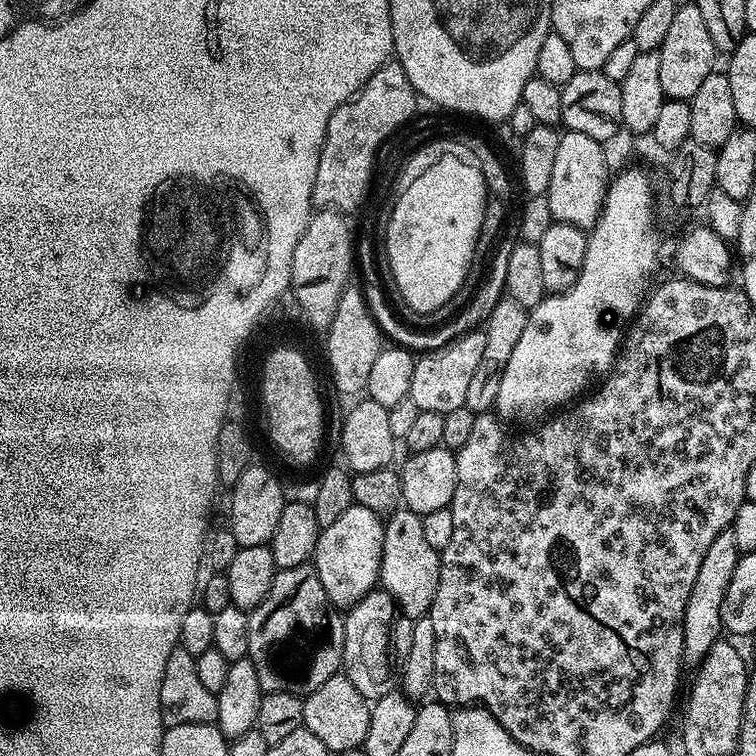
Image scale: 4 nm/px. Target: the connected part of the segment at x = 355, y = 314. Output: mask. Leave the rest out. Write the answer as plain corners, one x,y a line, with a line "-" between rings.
348,286
343,292
326,337
326,356
333,386
344,396
354,398
361,395
366,389
376,358
384,349
384,335
371,315
359,287

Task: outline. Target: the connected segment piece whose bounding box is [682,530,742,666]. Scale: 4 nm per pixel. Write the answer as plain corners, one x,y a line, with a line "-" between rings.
729,530
718,534
713,544
706,550
702,558
702,567
694,578
694,586
690,590
690,598
686,601
686,614
682,626
682,646
684,647
683,663
691,666
699,665
706,658
710,646
721,639
724,623
722,622
722,606
726,598
726,590
730,590
730,577
734,574
734,566
738,566
738,558
742,555
740,547
734,542
734,534

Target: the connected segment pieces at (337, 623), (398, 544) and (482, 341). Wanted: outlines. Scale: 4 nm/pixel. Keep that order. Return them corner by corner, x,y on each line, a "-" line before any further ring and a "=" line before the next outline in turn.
311,563
294,566
293,569
279,569
273,578
273,585
265,600
248,612
248,633
250,646
247,659
258,670
261,693
289,692
301,698
309,696
326,678
337,675
344,663
344,616
336,605
330,602
315,567
=
403,506
384,520
384,545
380,584
383,591
396,599
396,605
409,620
415,622
432,609
440,577
440,552
429,545
422,530
421,516
=
471,330
457,336
443,348
425,351
413,366
413,377
410,381
408,395
414,402
414,406
418,406
422,412
434,410
443,413
464,406
466,390
470,387
470,378
473,376
474,370
478,370
478,362
482,362
482,350
486,350
486,334
482,330

